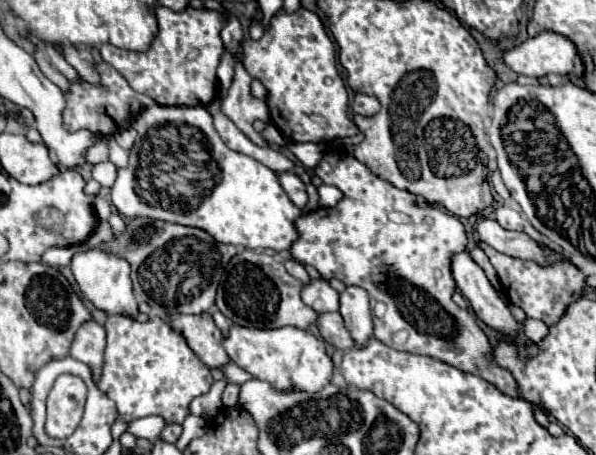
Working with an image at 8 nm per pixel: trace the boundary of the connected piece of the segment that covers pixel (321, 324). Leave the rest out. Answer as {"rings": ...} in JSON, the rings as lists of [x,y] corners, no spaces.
{"rings":[[[324,312],[324,314],[318,314],[318,330],[322,334],[322,338],[332,344],[334,348],[352,348],[354,342],[348,334],[348,330],[344,328],[344,322],[342,322],[342,316],[338,312]]]}

